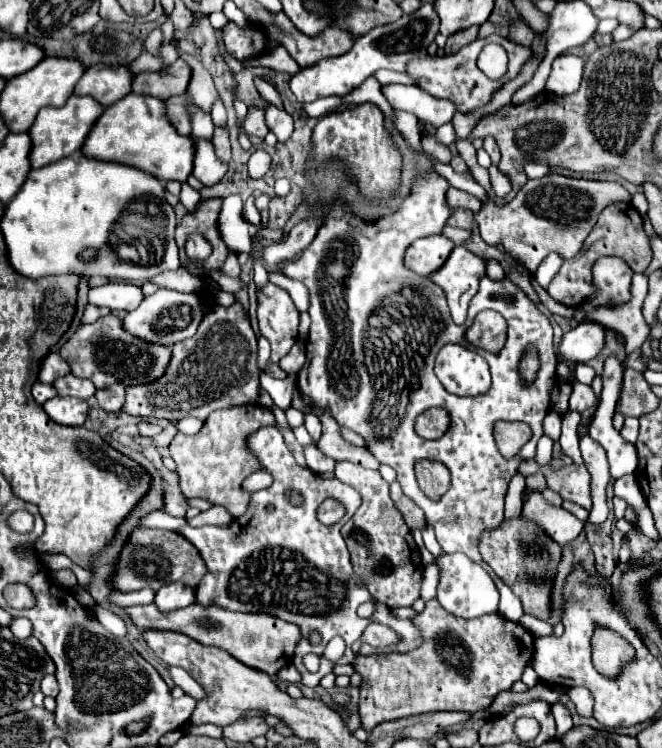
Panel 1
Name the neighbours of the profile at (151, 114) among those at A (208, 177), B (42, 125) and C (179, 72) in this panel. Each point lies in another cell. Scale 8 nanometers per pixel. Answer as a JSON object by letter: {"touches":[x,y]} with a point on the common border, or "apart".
{"A":{"touches":[193,156]},"B":{"touches":[92,128]},"C":{"touches":[149,94]}}

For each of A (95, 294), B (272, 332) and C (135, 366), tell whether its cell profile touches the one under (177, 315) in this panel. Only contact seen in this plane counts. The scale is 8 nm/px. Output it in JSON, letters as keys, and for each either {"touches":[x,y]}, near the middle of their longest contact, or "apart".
{"A":{"touches":[138,305]},"B":"apart","C":{"touches":[142,339]}}

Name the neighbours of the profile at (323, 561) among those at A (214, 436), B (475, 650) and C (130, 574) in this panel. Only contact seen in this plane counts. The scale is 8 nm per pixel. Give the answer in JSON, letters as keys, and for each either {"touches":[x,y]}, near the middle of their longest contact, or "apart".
{"A":{"touches":[249,447]},"B":{"touches":[396,652]},"C":{"touches":[200,555]}}

